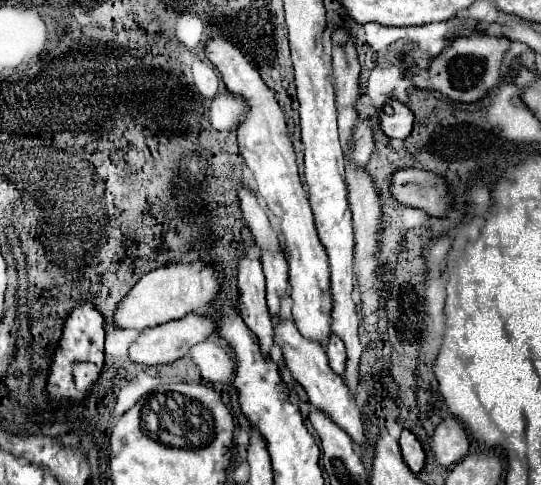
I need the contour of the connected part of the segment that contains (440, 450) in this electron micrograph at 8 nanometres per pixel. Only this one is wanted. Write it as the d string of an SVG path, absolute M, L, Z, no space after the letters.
M454 417L442 421L430 437L430 451L434 453L436 465L444 469L458 463L468 453L468 447L470 439L460 421L456 421Z

